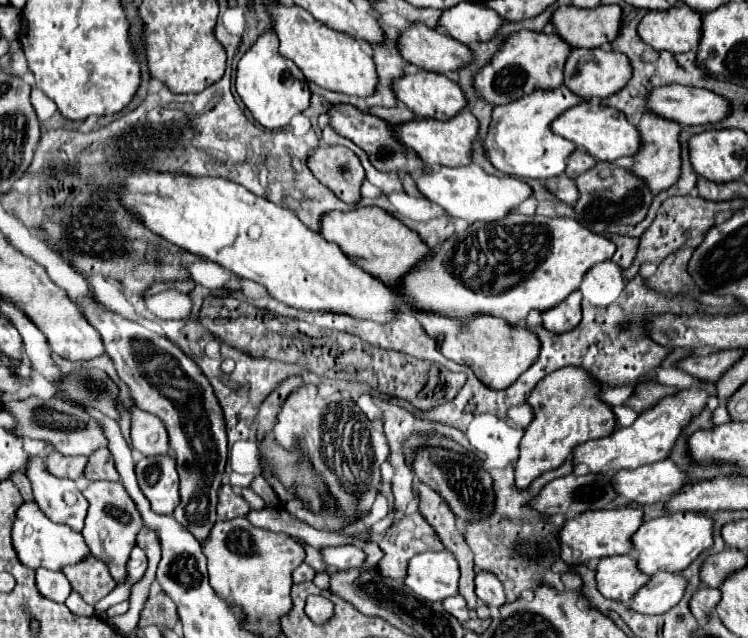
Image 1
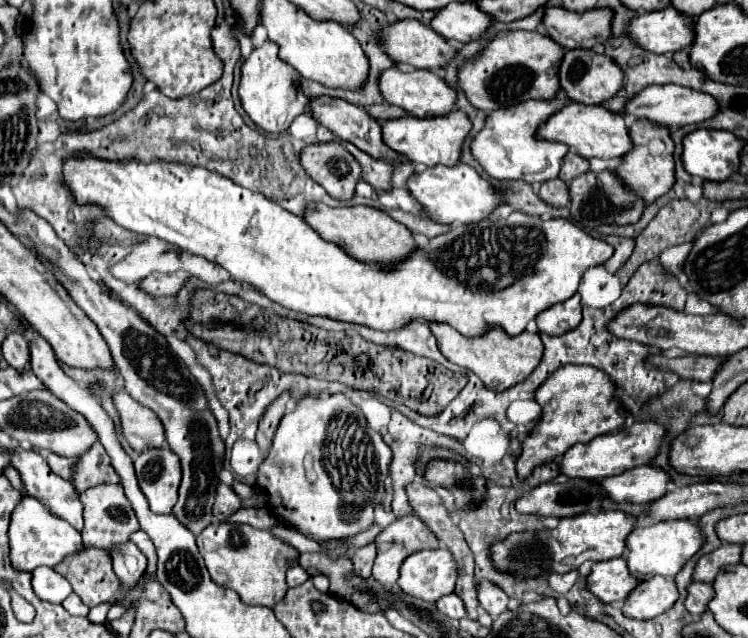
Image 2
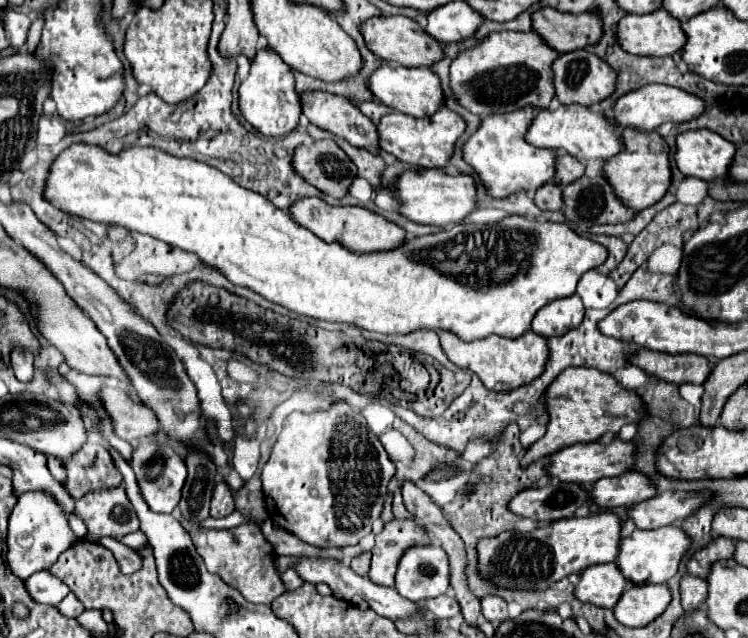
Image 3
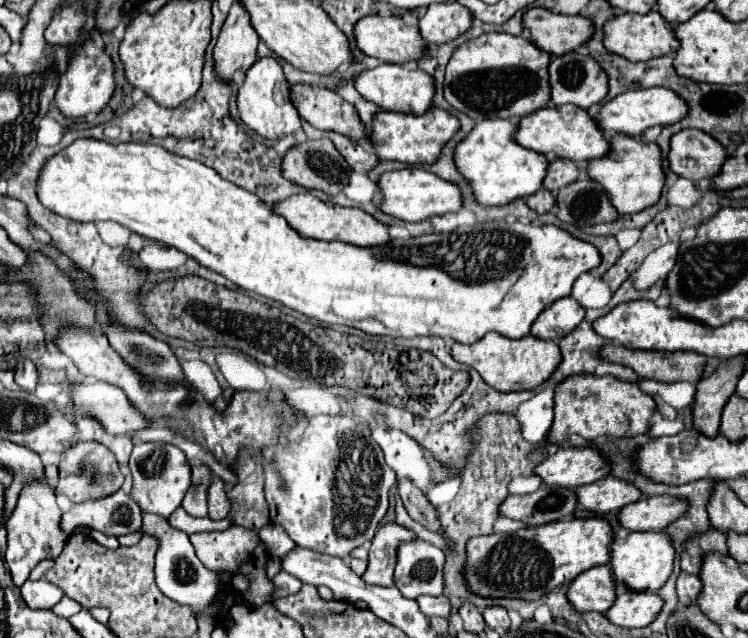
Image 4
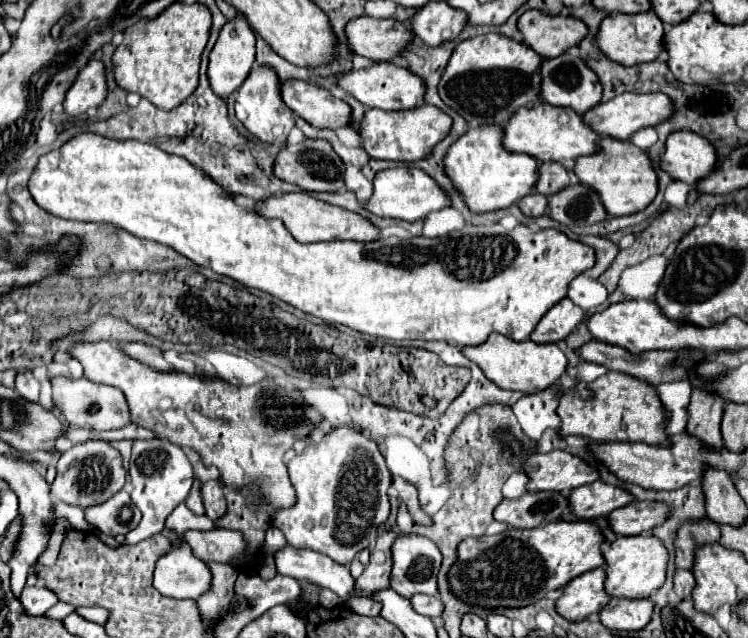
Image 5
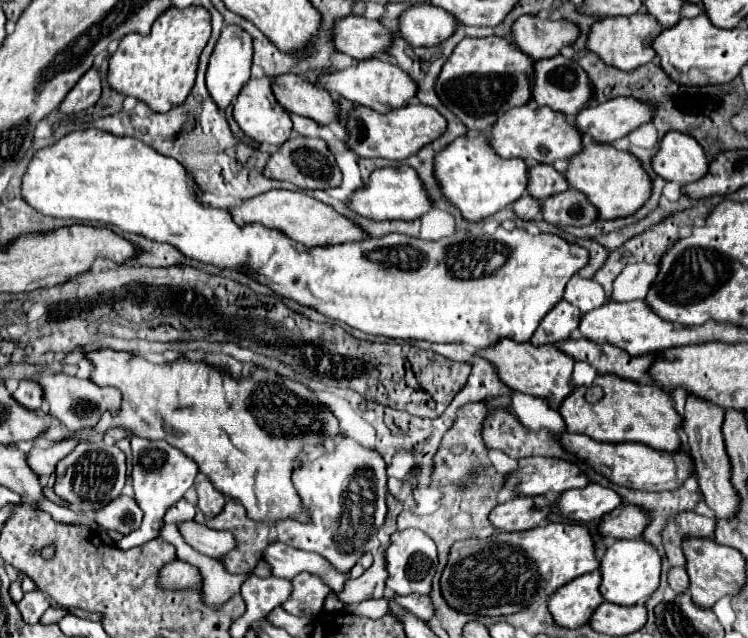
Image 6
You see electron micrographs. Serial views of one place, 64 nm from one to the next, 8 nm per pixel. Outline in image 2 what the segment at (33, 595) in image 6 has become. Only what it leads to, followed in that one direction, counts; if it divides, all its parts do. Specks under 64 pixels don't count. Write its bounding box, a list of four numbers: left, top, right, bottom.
[32,568,72,604]

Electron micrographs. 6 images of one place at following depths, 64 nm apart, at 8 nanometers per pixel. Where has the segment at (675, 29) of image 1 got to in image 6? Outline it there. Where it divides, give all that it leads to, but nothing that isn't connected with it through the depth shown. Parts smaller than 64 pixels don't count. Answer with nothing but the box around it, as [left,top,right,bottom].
[586,12,662,70]

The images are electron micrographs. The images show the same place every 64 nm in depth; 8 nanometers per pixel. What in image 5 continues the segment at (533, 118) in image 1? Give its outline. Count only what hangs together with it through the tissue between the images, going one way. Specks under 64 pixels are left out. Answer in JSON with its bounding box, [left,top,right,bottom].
[444,126,538,214]

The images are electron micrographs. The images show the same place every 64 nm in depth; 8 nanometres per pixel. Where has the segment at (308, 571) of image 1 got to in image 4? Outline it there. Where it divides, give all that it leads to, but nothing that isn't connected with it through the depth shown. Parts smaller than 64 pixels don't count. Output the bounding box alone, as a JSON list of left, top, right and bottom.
[270,572,302,602]

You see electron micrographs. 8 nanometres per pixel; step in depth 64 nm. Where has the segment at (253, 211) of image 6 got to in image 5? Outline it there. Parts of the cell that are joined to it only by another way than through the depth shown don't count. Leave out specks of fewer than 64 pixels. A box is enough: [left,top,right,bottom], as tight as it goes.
[256,192,380,244]

